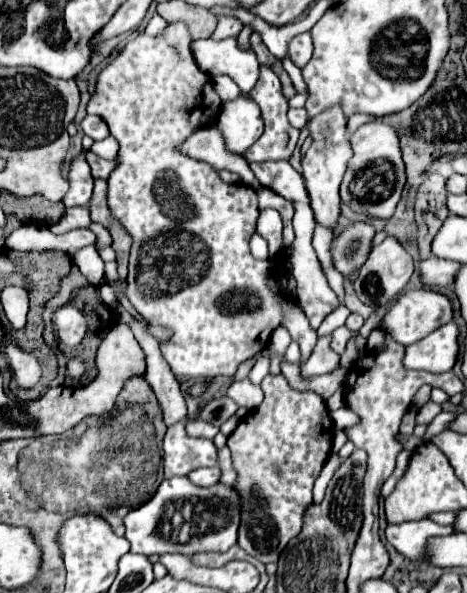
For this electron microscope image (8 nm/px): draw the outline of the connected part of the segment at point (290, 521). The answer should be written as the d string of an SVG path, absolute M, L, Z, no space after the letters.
M269 374L261 382L261 390L265 394L263 402L249 410L241 422L237 424L235 432L229 436L227 446L233 452L233 464L239 472L235 488L241 494L241 528L239 528L239 546L253 558L261 560L263 564L277 562L279 554L287 546L291 538L295 538L303 524L303 512L307 504L313 502L313 482L317 480L323 464L331 454L333 442L333 422L329 410L315 392L297 392L293 390L283 374Z

